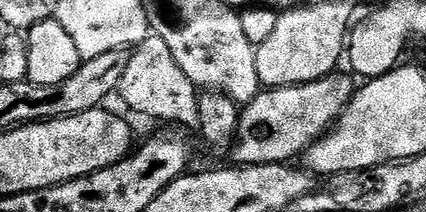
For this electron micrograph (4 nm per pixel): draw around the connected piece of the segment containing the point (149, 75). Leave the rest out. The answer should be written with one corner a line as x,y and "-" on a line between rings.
150,34
131,53
116,92
132,111
142,116
179,122
177,124
179,127
190,128
193,132
199,129
201,124
199,91
178,66
166,42
154,34

